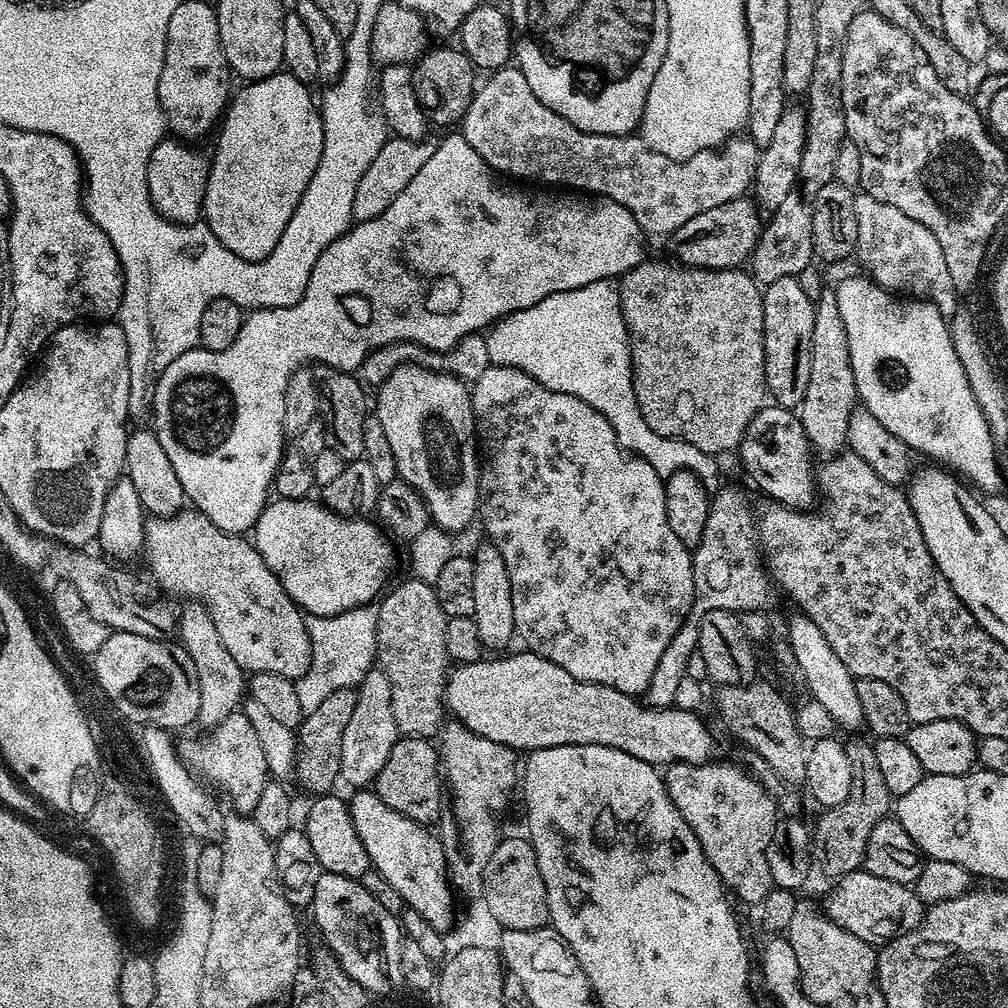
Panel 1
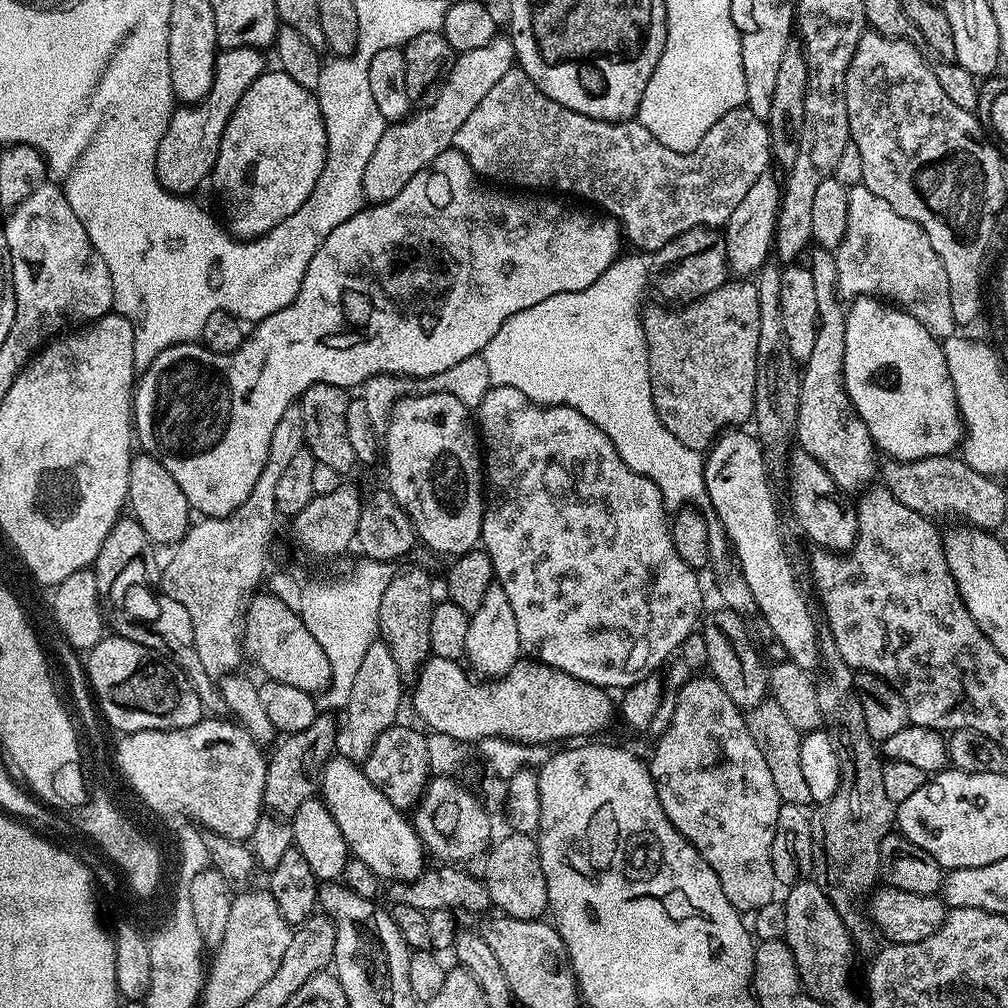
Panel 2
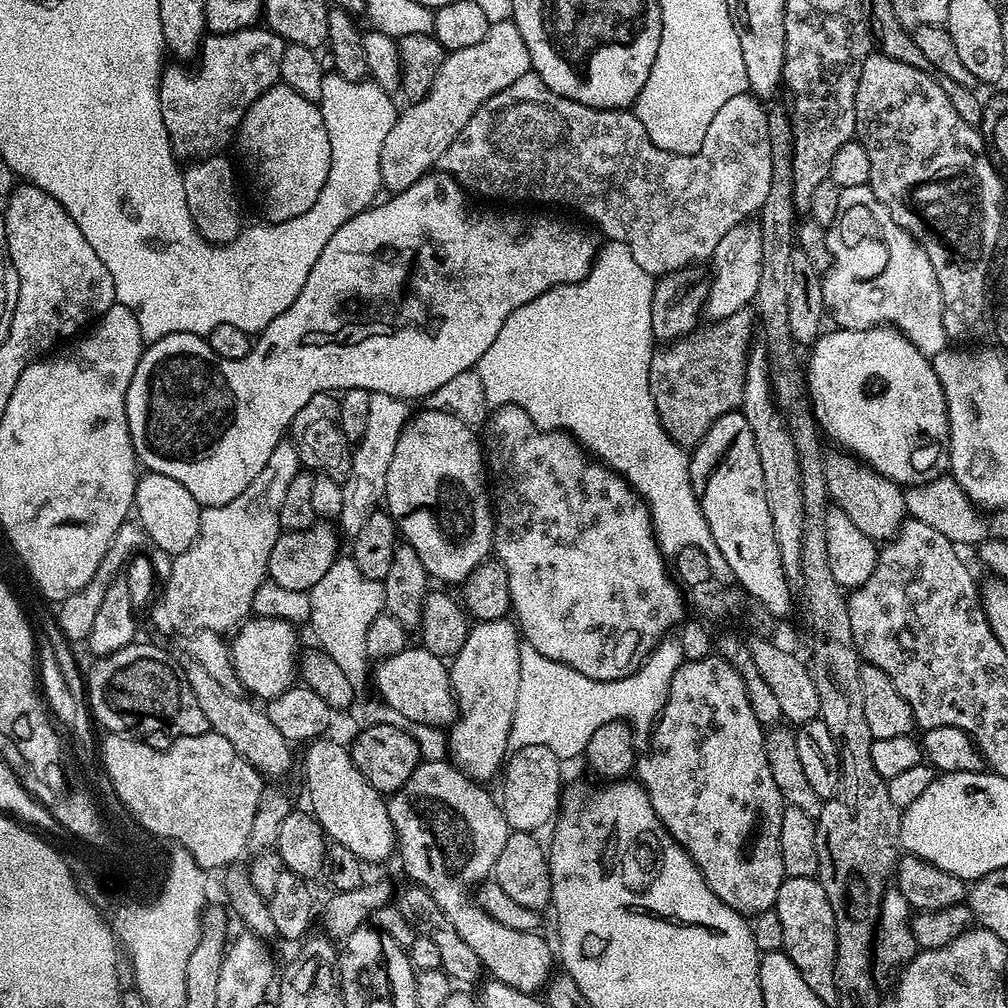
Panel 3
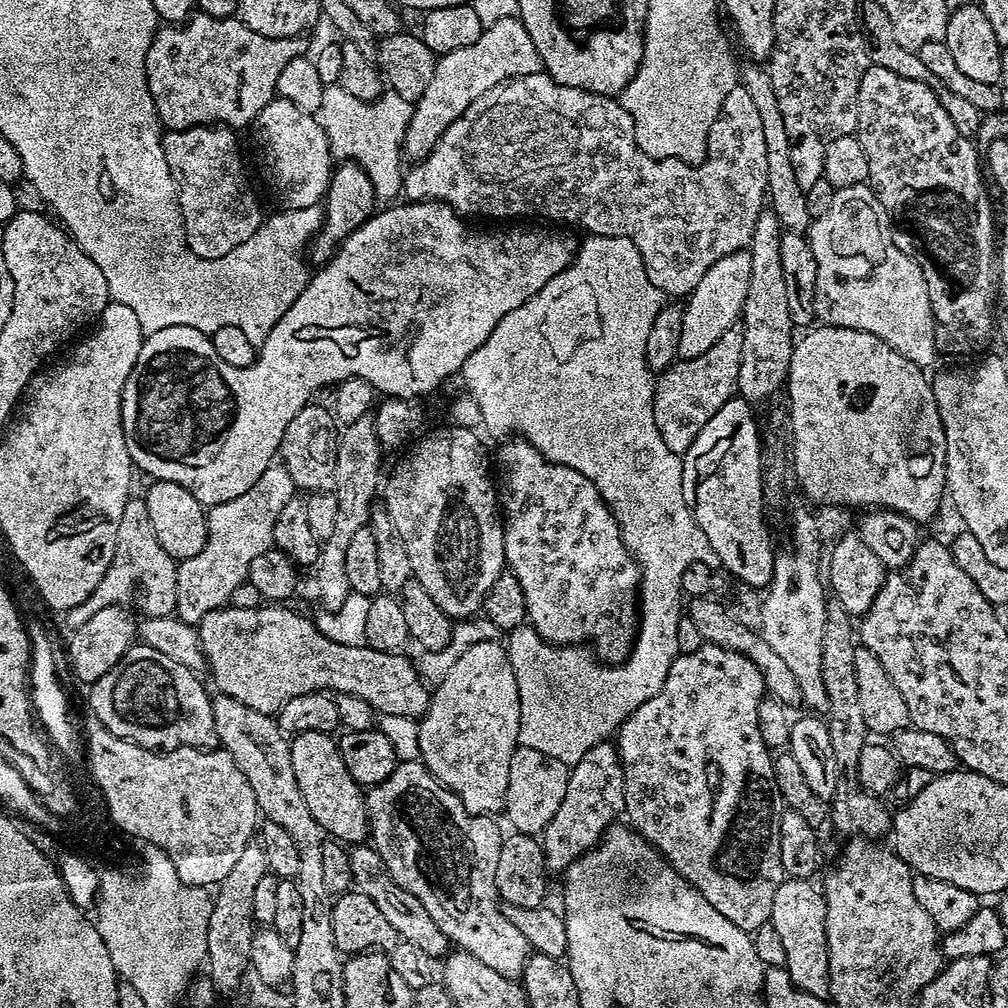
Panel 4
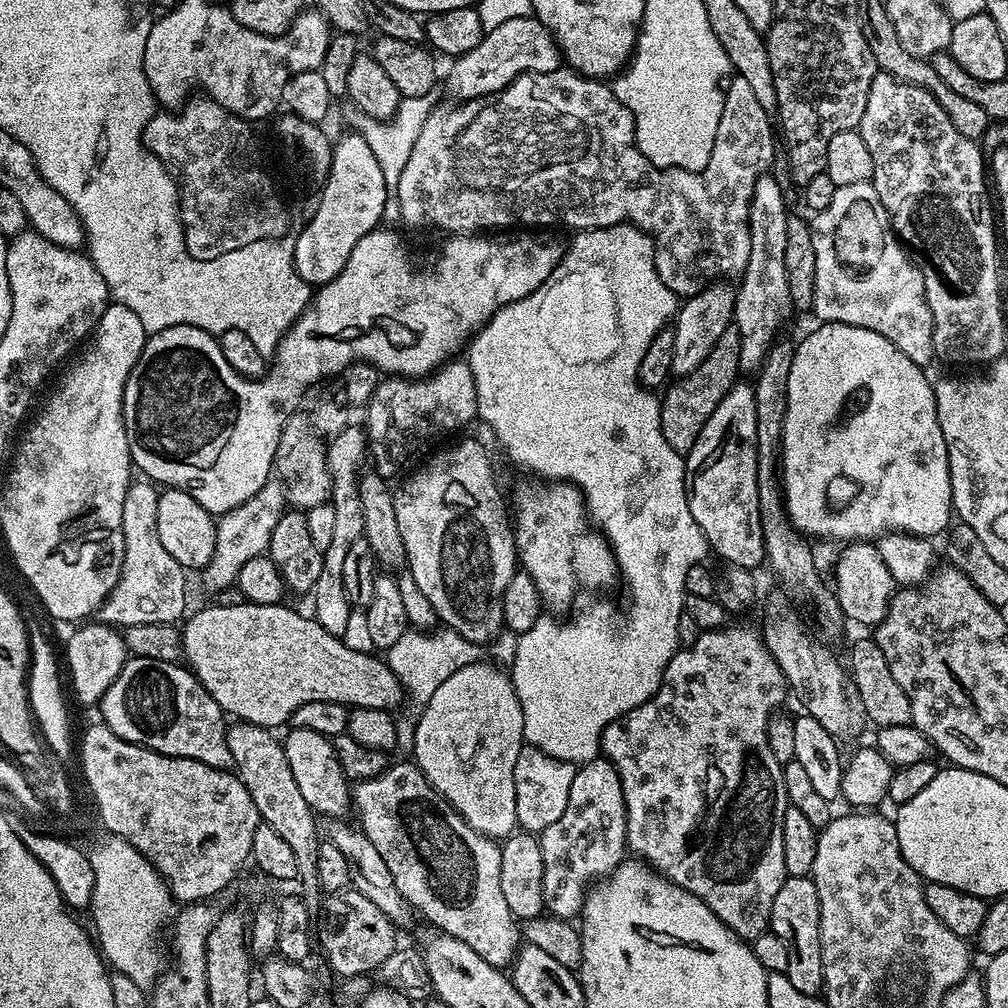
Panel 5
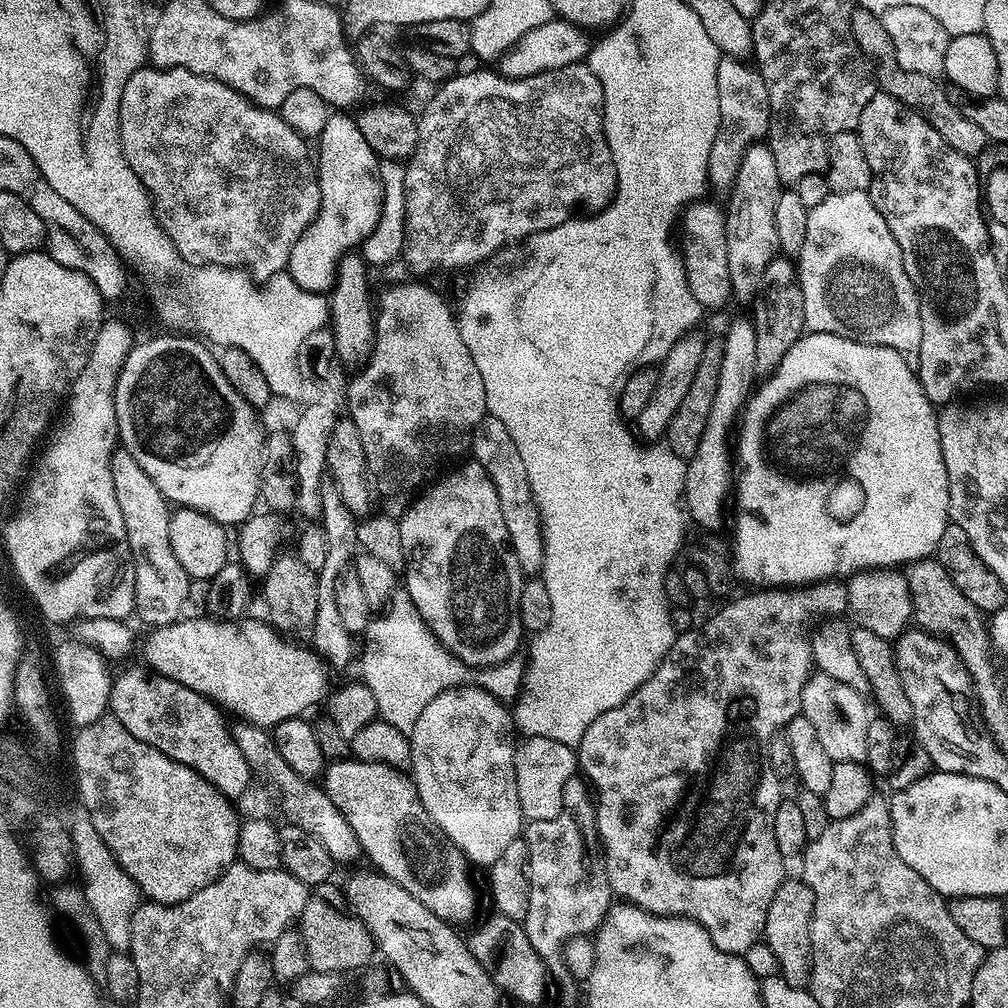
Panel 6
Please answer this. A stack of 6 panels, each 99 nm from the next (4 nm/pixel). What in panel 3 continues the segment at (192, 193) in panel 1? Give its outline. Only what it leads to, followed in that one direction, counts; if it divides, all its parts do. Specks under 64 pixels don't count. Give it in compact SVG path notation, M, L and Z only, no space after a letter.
M266 26L217 32L205 35L193 72L187 72L180 62L169 63L161 71L162 122L166 122L172 151L181 161L191 162L225 151L228 139L231 136L233 139L234 130L239 129L248 107L280 80L285 47L284 39Z

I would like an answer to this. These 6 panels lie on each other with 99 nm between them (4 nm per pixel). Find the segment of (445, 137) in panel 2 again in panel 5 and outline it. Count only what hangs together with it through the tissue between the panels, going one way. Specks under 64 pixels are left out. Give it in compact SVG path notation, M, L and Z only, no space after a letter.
M524 16L502 22L502 26L497 28L487 29L482 42L478 42L474 50L455 57L449 63L452 64L448 68L449 94L457 96L455 99L460 102L473 100L479 96L489 96L502 91L509 82L517 80L525 72L546 72L549 69L559 69L562 64L559 55L553 54L547 64L546 61L540 60L539 54L536 53L537 28L537 21L533 17Z

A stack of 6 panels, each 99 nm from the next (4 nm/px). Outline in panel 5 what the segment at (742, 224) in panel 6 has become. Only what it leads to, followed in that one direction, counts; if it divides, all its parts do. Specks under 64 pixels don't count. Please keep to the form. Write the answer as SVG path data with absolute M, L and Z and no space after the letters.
M772 174L760 176L754 186L748 214L750 258L739 277L740 288L735 289L736 308L732 312L734 327L738 330L738 338L740 339L740 367L745 373L755 373L763 364L768 351L772 349L773 343L777 339L776 331L780 328L780 307L788 300L784 259L786 258L786 222L789 215L789 211L784 210L784 196L780 193L780 186L775 178L772 177Z

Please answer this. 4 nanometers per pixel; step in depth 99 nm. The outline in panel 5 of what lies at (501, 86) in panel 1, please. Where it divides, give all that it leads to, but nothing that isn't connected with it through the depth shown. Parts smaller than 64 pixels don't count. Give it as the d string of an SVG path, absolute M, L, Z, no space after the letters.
M571 70L525 72L517 80L509 82L500 92L457 103L455 105L457 108L452 108L449 112L434 110L426 118L418 134L418 142L414 142L414 150L410 150L410 159L402 169L402 178L398 178L394 189L401 218L412 228L437 228L438 231L444 232L443 234L484 234L492 230L488 228L512 228L515 224L524 224L520 226L528 230L548 230L544 228L550 227L551 224L561 224L564 228L572 228L571 230L587 230L613 228L616 224L630 223L652 238L654 266L658 278L662 278L664 285L678 298L696 296L709 284L728 278L724 276L739 277L750 258L748 214L754 186L758 178L769 171L768 163L772 160L772 154L767 150L770 146L768 126L770 118L754 98L754 90L750 90L750 82L746 82L746 78L737 75L733 75L727 81L722 118L718 122L718 132L714 134L714 150L710 150L710 162L706 162L701 172L675 172L661 170L654 166L649 157L636 149L632 115L622 106L622 102L618 102L615 91L604 84L607 83L590 76L581 76L580 73Z

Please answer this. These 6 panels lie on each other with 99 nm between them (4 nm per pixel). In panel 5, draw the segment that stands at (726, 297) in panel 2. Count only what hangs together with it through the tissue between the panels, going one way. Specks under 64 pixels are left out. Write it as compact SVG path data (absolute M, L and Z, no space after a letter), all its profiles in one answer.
M729 326L722 334L722 338L714 342L714 350L706 354L702 366L698 366L698 370L690 374L679 377L675 381L676 385L673 383L663 393L665 394L664 400L659 401L662 438L666 438L666 442L670 444L670 450L681 454L686 454L691 450L694 442L698 442L698 434L702 434L702 426L706 426L706 418L714 414L718 402L726 398L732 385L737 383L739 376L736 375L741 375L741 372L738 330L734 326Z

